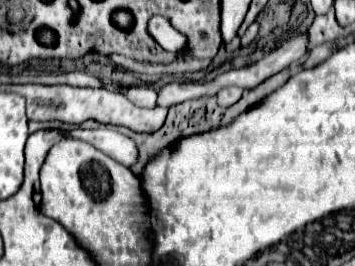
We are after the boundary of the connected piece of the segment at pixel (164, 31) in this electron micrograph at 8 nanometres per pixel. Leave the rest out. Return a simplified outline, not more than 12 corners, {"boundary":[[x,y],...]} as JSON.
{"boundary":[[153,17],[149,33],[169,53],[187,45],[187,37],[165,19]]}

